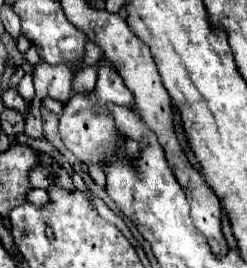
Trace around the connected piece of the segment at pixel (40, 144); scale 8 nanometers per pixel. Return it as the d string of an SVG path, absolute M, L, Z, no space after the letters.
M19 133L16 135L16 140L18 143L22 145L27 145L39 153L46 154L50 156L53 160L55 160L61 168L66 170L68 173L74 171L73 166L68 162L68 160L60 154L54 146L45 139L32 139L26 137L24 133Z

